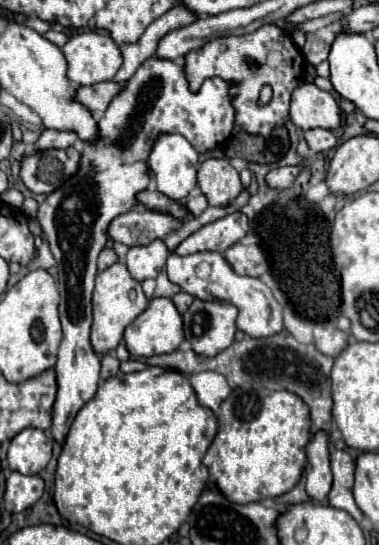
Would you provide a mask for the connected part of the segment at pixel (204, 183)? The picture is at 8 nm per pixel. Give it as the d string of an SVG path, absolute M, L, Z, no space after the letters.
M205 159L197 171L197 185L209 205L227 205L243 189L239 171L227 159Z

